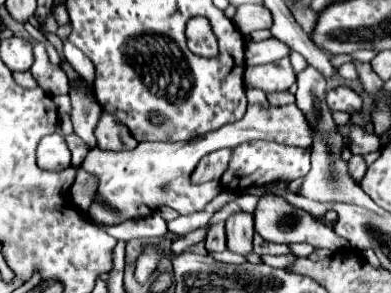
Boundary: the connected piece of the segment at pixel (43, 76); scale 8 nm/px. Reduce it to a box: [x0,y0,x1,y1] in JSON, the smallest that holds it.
[31,43,71,113]

